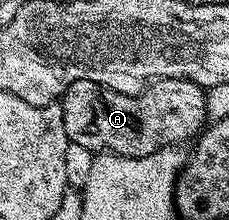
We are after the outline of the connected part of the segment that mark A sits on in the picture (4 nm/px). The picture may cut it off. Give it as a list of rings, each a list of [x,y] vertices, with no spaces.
[[[82,78],[74,82],[61,99],[65,132],[71,142],[92,152],[110,152],[125,157],[149,156],[166,146],[179,146],[186,138],[194,139],[204,129],[209,118],[207,93],[204,87],[192,82],[176,82],[136,96]]]

